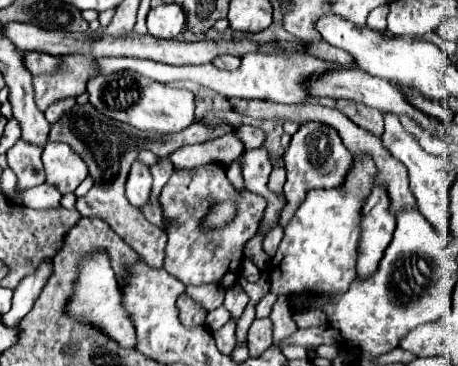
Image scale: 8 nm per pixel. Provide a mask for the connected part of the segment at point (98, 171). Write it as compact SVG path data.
M90 103L86 105L74 105L74 111L66 113L58 123L52 125L50 129L50 139L68 143L74 153L78 153L84 163L88 165L88 173L94 179L94 187L76 201L76 209L84 217L100 217L104 219L114 233L118 233L152 269L162 269L164 267L164 247L166 247L166 233L148 223L138 207L134 207L126 195L124 195L124 183L130 171L130 165L134 163L136 155L144 149L156 153L158 157L168 157L172 151L176 151L182 145L192 145L192 143L204 143L208 139L216 139L224 133L230 133L230 125L222 125L218 129L202 123L192 123L192 127L186 127L184 131L176 135L156 135L148 131L136 131L136 127L128 123L120 123L116 119L110 119L102 113L98 113Z

